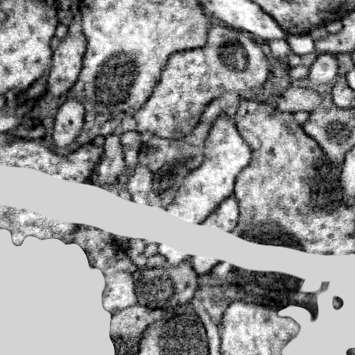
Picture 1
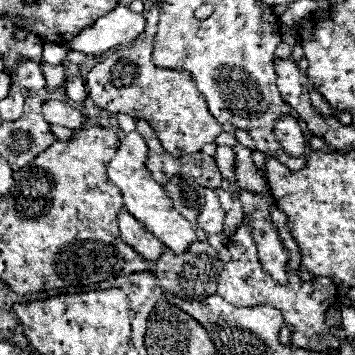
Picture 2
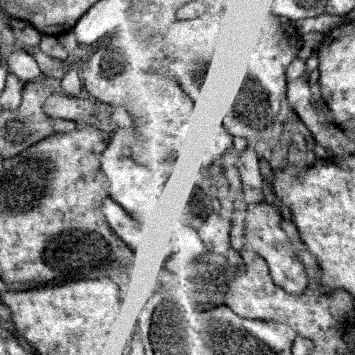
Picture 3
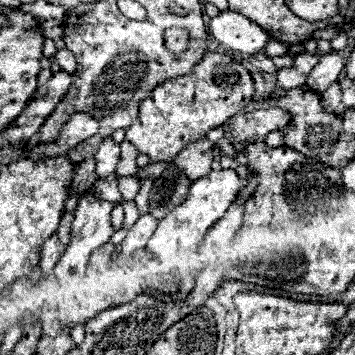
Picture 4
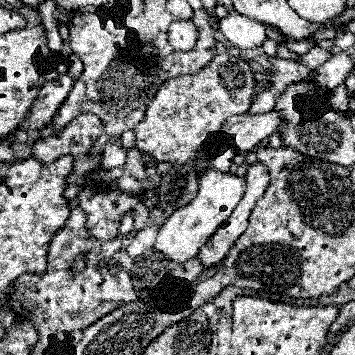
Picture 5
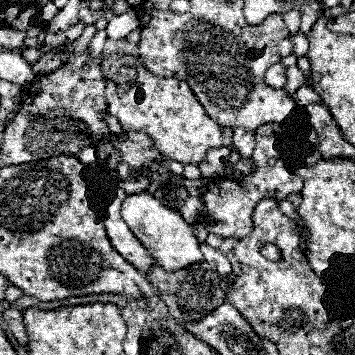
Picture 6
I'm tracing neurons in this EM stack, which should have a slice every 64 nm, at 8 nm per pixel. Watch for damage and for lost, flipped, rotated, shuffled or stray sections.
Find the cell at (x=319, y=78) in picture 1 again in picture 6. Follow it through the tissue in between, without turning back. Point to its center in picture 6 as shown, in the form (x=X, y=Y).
(x=7, y=64)

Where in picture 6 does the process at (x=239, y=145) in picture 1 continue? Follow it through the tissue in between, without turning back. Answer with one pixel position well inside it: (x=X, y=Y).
(x=170, y=241)

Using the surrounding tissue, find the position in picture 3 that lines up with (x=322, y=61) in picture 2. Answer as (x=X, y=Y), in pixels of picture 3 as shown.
(x=334, y=73)

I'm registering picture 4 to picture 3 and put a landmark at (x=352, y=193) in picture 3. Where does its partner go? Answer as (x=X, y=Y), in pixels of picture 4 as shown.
(x=2, y=184)

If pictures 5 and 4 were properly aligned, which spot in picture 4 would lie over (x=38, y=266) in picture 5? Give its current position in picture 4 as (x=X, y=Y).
(x=32, y=269)

